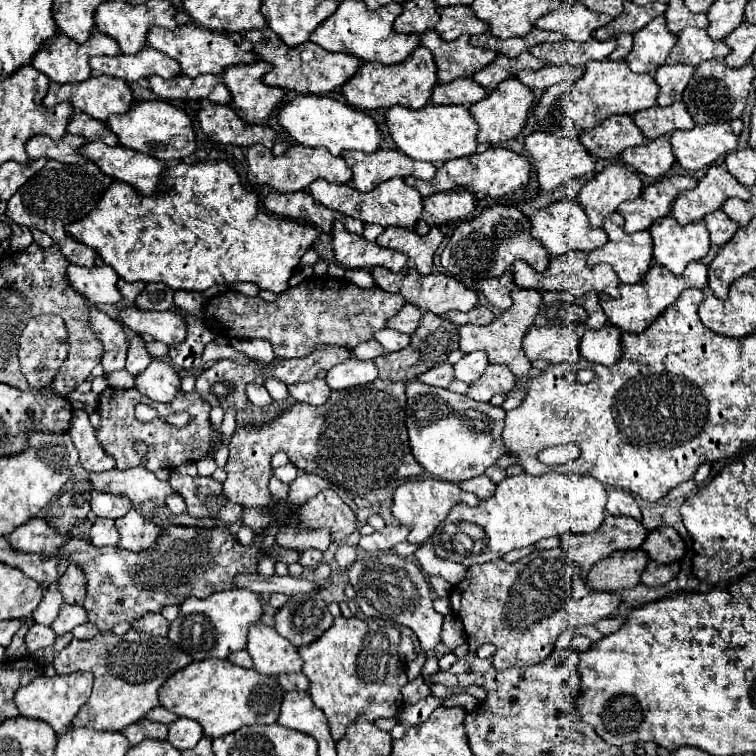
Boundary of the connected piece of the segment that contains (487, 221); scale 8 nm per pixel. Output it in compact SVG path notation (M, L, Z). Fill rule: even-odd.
M492 206L480 212L474 220L460 222L442 252L442 268L462 282L498 278L514 260L524 260L540 272L544 272L550 264L550 254L540 248L530 234L530 220L514 206Z

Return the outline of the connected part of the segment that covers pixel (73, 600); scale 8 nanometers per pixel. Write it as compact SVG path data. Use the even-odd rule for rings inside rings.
M70 566L58 580L58 592L64 598L64 604L82 604L84 602L84 572L76 566Z

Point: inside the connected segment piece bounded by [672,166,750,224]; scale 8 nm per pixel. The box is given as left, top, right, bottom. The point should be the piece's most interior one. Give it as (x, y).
(718, 185)

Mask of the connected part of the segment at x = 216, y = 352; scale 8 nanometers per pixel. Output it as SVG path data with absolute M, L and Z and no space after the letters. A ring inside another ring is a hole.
M216 342L206 344L204 354L202 354L204 366L212 366L214 360L220 360L220 358L234 358L234 360L238 360L238 362L248 362L248 356L242 354L242 352L236 352L232 346L220 346L220 344L216 344Z

